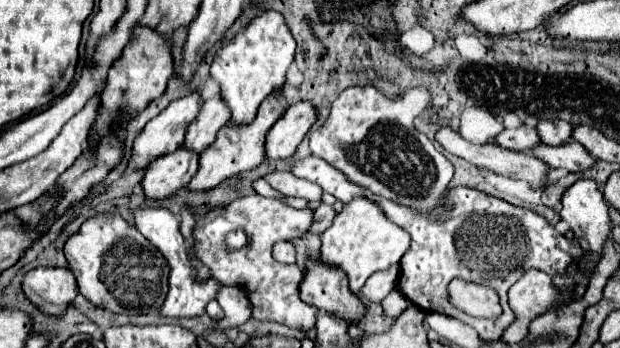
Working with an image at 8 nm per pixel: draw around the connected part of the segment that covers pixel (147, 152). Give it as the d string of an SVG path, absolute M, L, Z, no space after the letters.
M190 92L188 96L176 98L164 112L160 112L154 120L150 120L146 124L146 128L134 140L134 152L132 152L132 158L130 158L128 168L130 170L144 168L150 162L154 162L156 158L160 158L162 154L174 152L182 144L182 138L186 136L186 126L190 126L190 122L198 116L198 110L202 108L202 102L204 102L204 98L200 96L200 92Z

